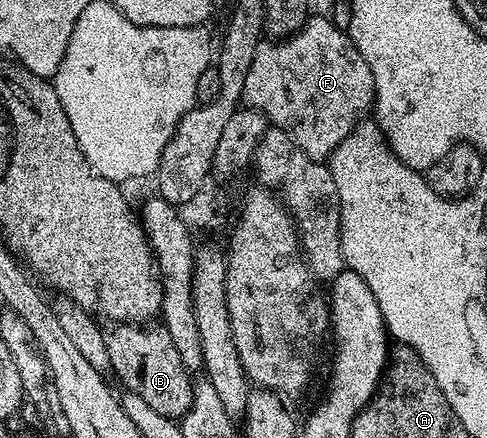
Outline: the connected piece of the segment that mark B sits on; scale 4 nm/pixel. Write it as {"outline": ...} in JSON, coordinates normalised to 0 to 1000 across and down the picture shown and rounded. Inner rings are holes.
{"outline":[[[240,735],[224,747],[230,749],[220,749],[214,767],[218,806],[226,806],[228,845],[255,856],[253,881],[292,906],[292,916],[300,916],[300,925],[310,925],[322,943],[333,943],[333,952],[363,961],[376,957],[394,922],[398,865],[349,760],[341,760],[333,742],[296,742],[283,751],[281,740]],[[263,765],[271,765],[265,783]]]}

